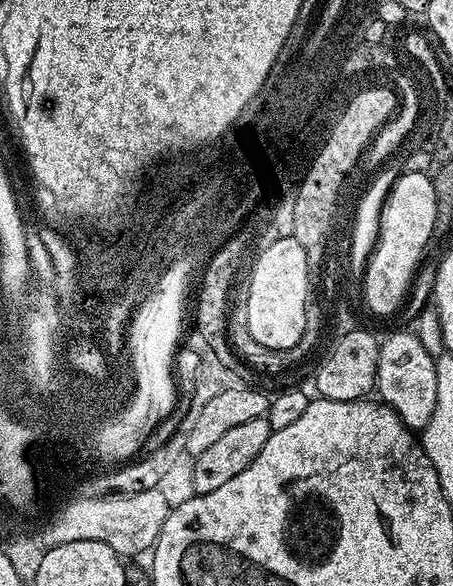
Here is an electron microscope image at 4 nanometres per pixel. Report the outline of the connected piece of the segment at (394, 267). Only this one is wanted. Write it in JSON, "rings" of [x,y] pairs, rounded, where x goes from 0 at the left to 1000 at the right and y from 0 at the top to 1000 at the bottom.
{"rings":[[[887,292],[863,317],[850,338],[850,365],[834,387],[832,418],[823,428],[823,442],[815,449],[815,498],[812,509],[821,522],[834,532],[857,532],[865,536],[865,524],[885,515],[896,517],[903,490],[912,485],[912,469],[921,464],[921,456],[929,451],[929,435],[938,430],[938,422],[947,416],[947,408],[960,403],[956,387],[965,370],[965,340],[960,338],[960,307],[947,294]]]}

